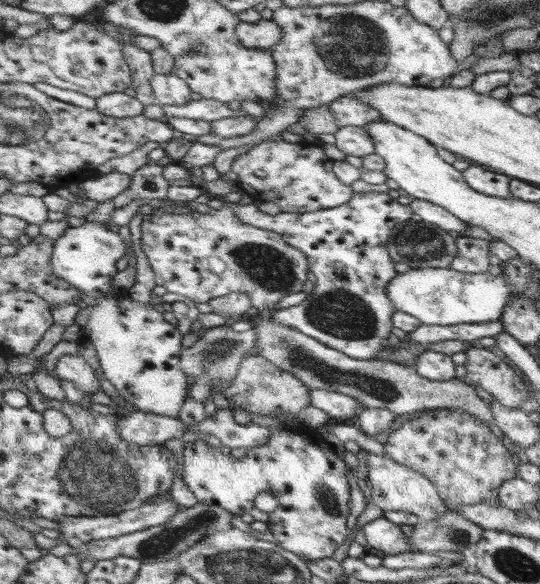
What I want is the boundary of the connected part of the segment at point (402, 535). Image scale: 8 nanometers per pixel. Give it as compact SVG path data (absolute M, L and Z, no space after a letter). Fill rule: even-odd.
M384 516L366 523L362 529L370 551L381 550L385 555L411 551L411 538L403 531L401 524Z

